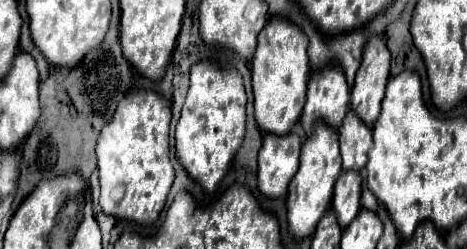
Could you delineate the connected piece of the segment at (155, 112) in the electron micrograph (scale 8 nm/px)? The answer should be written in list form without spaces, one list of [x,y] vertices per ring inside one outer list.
[[[133,90],[119,102],[115,118],[101,130],[97,140],[99,160],[99,204],[105,214],[153,224],[167,200],[173,184],[173,164],[169,156],[171,104],[151,90]]]

